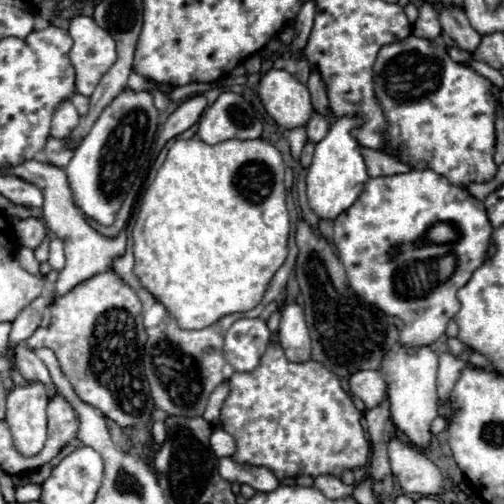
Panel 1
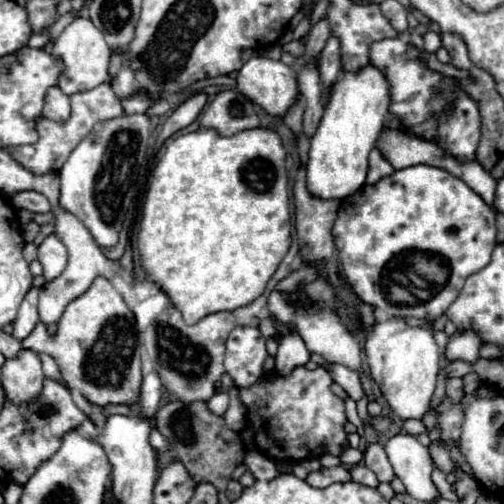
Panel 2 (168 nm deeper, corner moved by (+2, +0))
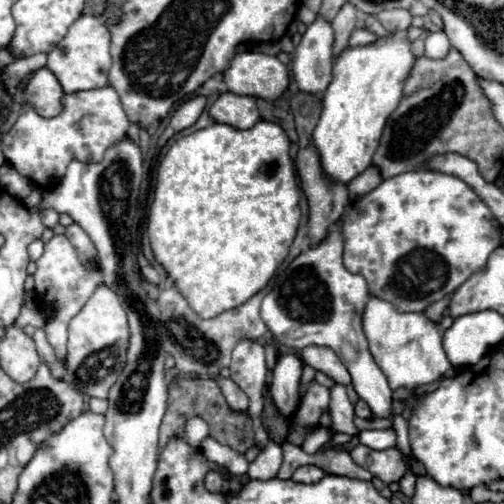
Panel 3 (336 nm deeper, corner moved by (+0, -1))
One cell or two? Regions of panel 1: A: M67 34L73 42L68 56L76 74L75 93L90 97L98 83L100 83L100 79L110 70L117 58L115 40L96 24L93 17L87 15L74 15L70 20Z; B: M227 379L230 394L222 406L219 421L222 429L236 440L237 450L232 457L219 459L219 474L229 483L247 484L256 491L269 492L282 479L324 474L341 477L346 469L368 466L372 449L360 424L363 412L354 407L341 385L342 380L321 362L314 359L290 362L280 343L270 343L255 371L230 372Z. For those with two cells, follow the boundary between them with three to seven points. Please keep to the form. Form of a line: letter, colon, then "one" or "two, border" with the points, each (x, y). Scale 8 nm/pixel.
A: one
B: two, border (231, 458), (243, 463), (264, 465), (279, 480)

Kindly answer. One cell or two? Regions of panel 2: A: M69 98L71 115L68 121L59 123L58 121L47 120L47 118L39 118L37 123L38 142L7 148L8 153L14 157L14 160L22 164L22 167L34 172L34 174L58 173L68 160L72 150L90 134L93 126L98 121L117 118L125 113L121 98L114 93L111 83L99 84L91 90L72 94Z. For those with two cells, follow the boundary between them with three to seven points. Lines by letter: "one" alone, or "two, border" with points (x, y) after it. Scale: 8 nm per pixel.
A: one

